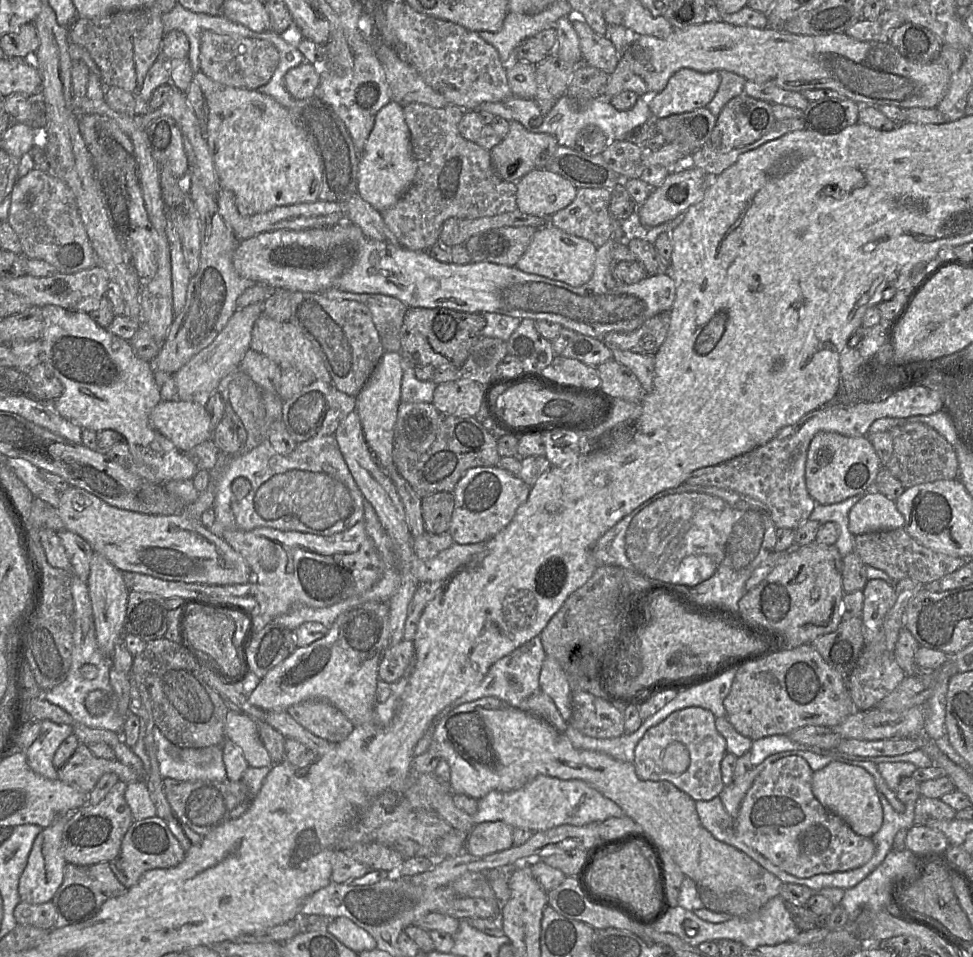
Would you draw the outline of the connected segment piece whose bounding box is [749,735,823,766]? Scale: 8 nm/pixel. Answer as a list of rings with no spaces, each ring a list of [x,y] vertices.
[[[772,735],[753,741],[749,756],[753,766],[758,766],[772,754],[792,750],[823,754],[821,749],[794,742],[788,735]]]

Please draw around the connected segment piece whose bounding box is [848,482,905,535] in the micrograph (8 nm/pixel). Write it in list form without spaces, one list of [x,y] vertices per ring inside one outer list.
[[[875,482],[873,490],[853,505],[849,511],[848,519],[849,530],[853,535],[860,535],[881,530],[894,530],[897,528],[903,528],[905,524],[904,517],[898,511],[895,501],[878,492],[875,488]]]

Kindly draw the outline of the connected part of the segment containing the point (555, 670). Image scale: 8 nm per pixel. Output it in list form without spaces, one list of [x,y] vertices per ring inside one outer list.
[[[545,658],[539,684],[540,690],[553,700],[563,719],[569,722],[572,717],[572,688],[566,672],[555,658]]]

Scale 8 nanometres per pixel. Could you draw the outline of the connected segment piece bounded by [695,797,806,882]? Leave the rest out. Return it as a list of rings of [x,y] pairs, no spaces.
[[[719,797],[709,801],[695,801],[696,811],[702,826],[715,839],[745,853],[761,865],[787,881],[806,880],[784,872],[754,849],[747,846],[734,831],[734,819],[730,816]]]

